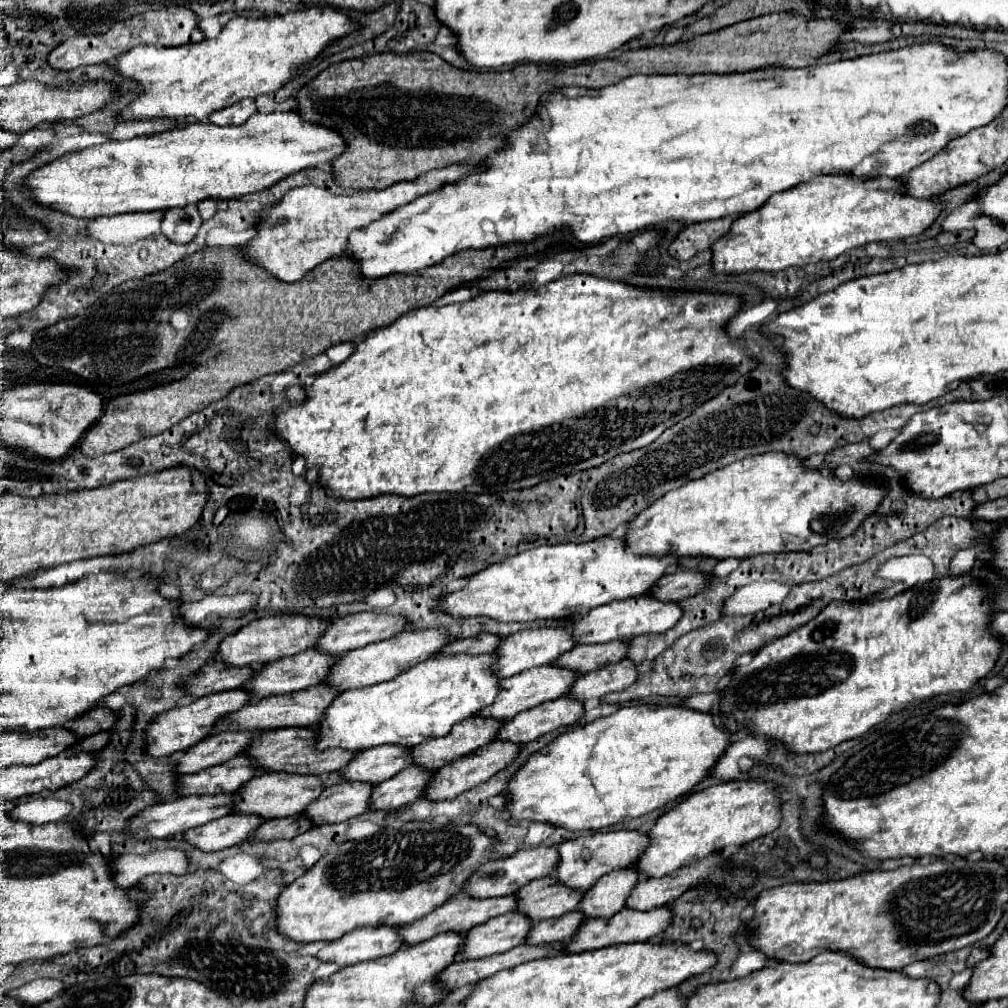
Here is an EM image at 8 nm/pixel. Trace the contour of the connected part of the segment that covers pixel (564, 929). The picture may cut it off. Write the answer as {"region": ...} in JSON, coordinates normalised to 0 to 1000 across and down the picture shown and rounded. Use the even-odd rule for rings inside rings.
{"region":[[[572,903],[553,909],[553,911],[537,913],[527,919],[519,937],[537,938],[537,937],[547,937],[547,935],[561,935],[561,933],[564,933],[564,929],[568,929],[568,925],[574,921],[574,917],[578,913],[580,911]]]}

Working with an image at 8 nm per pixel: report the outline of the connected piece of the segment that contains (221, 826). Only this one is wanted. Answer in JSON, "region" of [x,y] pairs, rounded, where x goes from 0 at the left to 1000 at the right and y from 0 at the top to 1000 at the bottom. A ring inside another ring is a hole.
{"region":[[[221,810],[217,813],[209,813],[199,821],[189,821],[180,829],[174,829],[186,837],[195,839],[201,845],[217,845],[227,839],[241,837],[247,831],[247,825],[255,823],[263,813],[255,813],[255,810]]]}

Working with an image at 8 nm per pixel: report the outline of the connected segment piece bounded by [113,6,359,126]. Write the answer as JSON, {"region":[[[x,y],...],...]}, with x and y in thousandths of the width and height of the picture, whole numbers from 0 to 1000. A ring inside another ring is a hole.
{"region":[[[311,6],[307,10],[287,12],[283,16],[271,18],[231,18],[215,38],[201,40],[197,44],[158,48],[158,46],[134,46],[128,52],[122,52],[114,58],[112,69],[138,83],[140,93],[130,103],[120,109],[116,119],[172,119],[176,125],[186,125],[191,121],[201,121],[215,107],[225,107],[241,97],[255,97],[261,93],[269,93],[279,87],[287,77],[291,65],[297,67],[303,62],[309,62],[316,52],[324,48],[326,42],[354,30],[356,24],[344,18],[342,14],[322,6]]]}

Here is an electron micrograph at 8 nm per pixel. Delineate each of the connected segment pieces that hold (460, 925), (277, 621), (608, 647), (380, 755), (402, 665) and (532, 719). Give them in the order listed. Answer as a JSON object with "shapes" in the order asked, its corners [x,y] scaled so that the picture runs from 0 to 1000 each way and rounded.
{"shapes":[[[[449,889],[447,893],[443,893],[441,897],[438,897],[436,901],[432,901],[430,905],[426,905],[424,909],[420,909],[418,913],[412,913],[410,917],[404,917],[402,921],[396,923],[396,931],[402,935],[402,938],[410,938],[414,935],[426,933],[434,927],[439,925],[461,925],[489,909],[497,909],[501,905],[511,905],[511,889],[499,889],[499,891],[477,891],[477,893],[467,893],[463,889]]],[[[261,611],[255,615],[249,615],[247,619],[239,621],[233,629],[227,629],[221,633],[217,643],[213,645],[213,655],[227,659],[231,663],[239,661],[253,661],[253,659],[265,659],[267,655],[277,655],[295,647],[305,645],[311,641],[311,635],[318,631],[322,625],[322,617],[316,613],[305,613],[305,611]]],[[[600,637],[600,639],[580,639],[580,641],[570,641],[563,647],[559,647],[549,661],[555,663],[564,663],[568,667],[584,669],[588,665],[600,663],[604,659],[614,657],[620,651],[620,639],[622,637]]],[[[364,742],[346,754],[346,758],[338,764],[338,770],[344,776],[376,778],[404,760],[408,760],[406,742]]],[[[400,625],[394,631],[386,635],[378,635],[372,639],[366,639],[364,643],[354,643],[342,647],[338,653],[326,661],[326,669],[322,671],[322,681],[334,683],[336,687],[346,683],[362,683],[376,677],[382,677],[394,667],[402,667],[402,663],[408,663],[410,659],[416,659],[418,655],[428,653],[436,643],[439,643],[445,637],[445,629],[441,625]]],[[[553,692],[539,696],[527,704],[515,706],[513,710],[505,712],[493,724],[491,734],[497,736],[527,736],[537,728],[553,724],[557,720],[570,718],[578,708],[578,698],[563,692]]]]}

